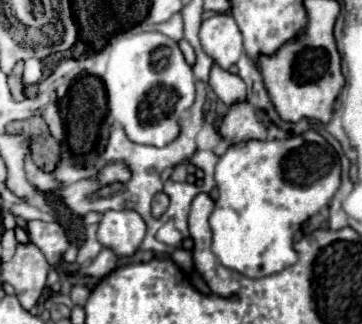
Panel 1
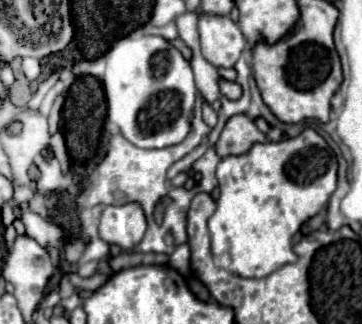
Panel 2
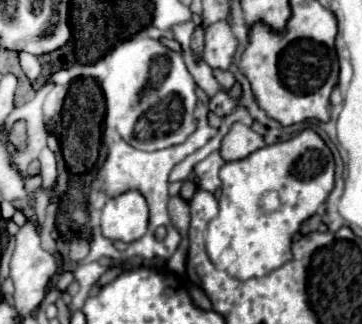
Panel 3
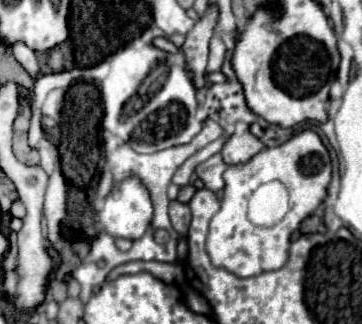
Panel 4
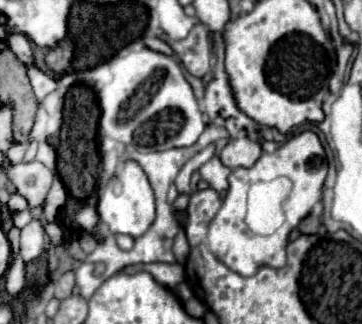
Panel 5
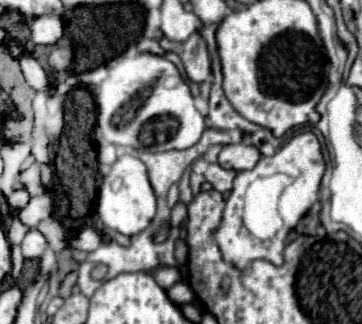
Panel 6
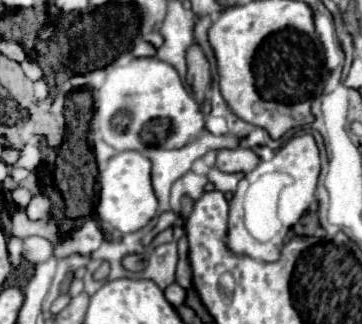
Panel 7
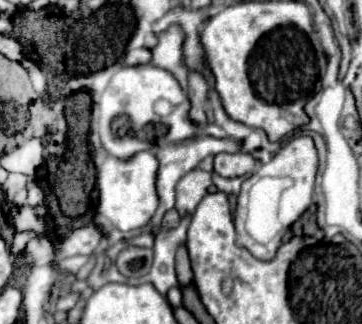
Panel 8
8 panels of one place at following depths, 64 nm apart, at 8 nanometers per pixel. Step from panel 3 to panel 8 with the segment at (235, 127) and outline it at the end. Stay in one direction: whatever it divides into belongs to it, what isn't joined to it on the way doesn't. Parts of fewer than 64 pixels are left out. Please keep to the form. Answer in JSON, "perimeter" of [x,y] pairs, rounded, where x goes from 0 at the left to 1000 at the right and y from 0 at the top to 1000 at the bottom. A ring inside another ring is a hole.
{"perimeter":[[[652,469],[652,475],[597,475],[591,488],[591,531],[602,531],[619,549],[652,549],[652,543],[685,543],[707,525],[713,500],[696,488],[696,475]]]}

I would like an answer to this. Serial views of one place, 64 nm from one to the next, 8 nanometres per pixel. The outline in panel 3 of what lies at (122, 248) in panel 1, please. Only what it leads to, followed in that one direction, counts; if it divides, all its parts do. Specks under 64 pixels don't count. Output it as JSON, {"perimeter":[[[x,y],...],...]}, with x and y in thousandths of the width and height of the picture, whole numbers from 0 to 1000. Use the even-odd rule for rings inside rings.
{"perimeter":[[[365,586],[326,605],[326,611],[298,617],[293,636],[282,642],[276,704],[298,741],[337,741],[348,753],[387,741],[409,710],[409,630],[403,630],[403,617],[381,593],[365,593]]]}

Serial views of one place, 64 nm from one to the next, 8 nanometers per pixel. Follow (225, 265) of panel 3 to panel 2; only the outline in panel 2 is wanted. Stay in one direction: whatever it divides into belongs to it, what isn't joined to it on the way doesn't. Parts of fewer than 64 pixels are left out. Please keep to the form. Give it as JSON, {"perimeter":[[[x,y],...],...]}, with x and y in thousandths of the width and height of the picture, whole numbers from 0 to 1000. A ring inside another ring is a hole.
{"perimeter":[[[862,395],[840,401],[818,426],[702,444],[685,469],[663,481],[613,488],[597,519],[608,611],[597,623],[597,654],[575,679],[586,784],[597,815],[674,858],[729,858],[779,827],[785,815],[818,809],[818,784],[807,772],[807,728],[845,679],[873,667],[878,648],[906,630],[917,593],[928,586],[928,537],[934,500],[917,457]]]}

